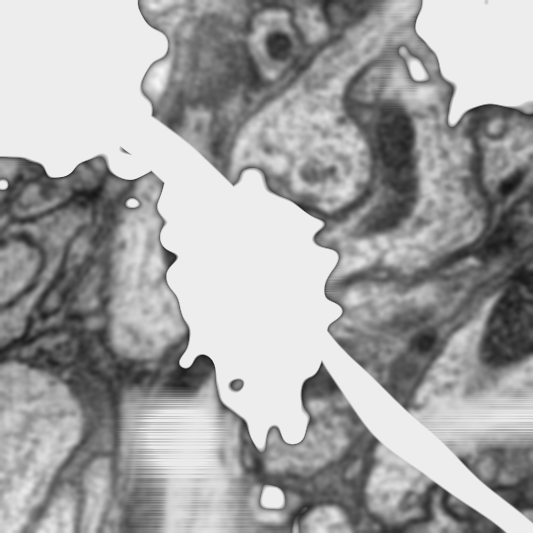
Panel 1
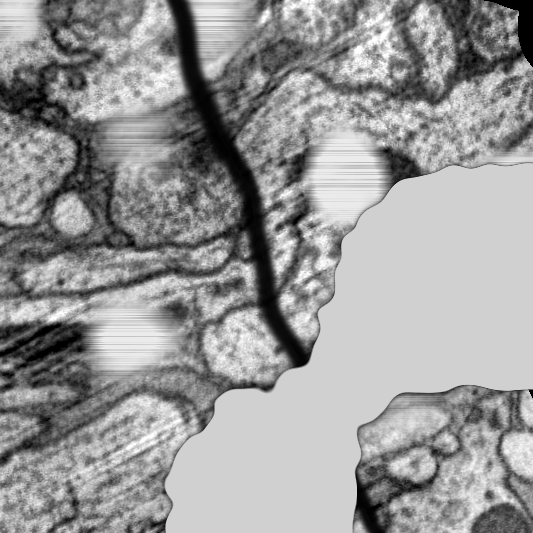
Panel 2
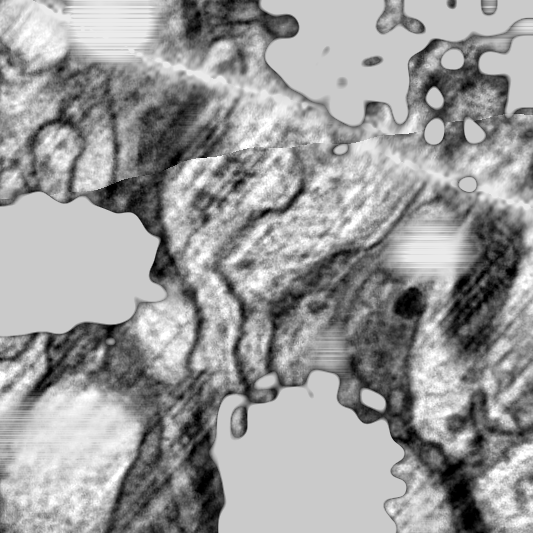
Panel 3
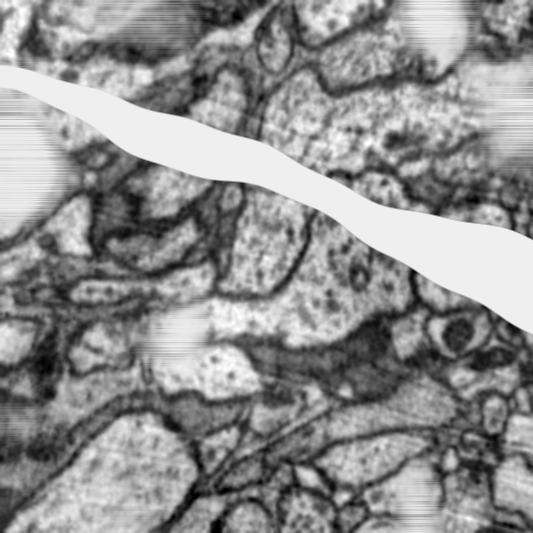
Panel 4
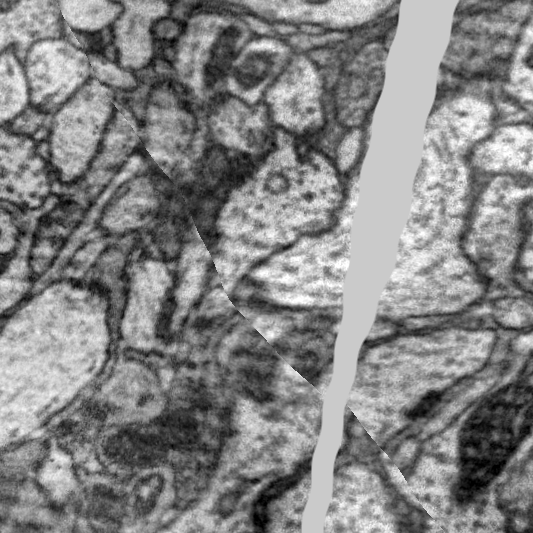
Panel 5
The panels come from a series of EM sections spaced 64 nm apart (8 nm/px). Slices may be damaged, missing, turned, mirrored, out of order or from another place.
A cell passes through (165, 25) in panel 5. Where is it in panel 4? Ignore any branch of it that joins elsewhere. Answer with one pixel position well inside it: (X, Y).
(495, 409)

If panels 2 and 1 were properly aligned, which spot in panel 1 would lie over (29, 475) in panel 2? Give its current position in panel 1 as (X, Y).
(14, 506)

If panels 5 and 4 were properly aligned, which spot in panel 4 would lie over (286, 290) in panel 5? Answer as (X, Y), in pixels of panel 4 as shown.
(252, 257)

